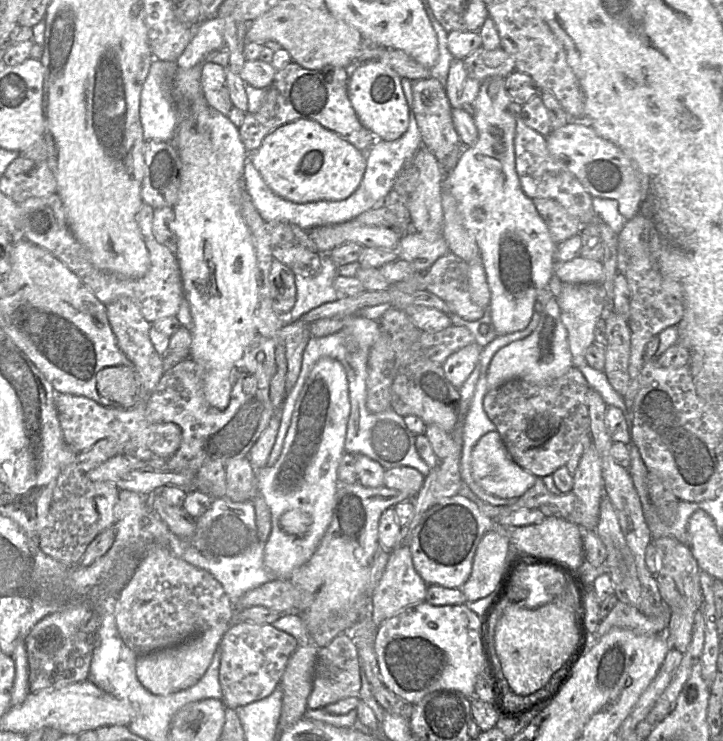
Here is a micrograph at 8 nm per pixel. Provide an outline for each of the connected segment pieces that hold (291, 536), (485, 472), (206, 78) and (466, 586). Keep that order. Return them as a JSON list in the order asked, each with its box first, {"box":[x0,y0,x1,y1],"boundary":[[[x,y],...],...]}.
[{"box":[255,357,350,579],"boundary":[[[330,357],[321,358],[312,368],[307,376],[302,390],[296,400],[294,411],[291,418],[283,448],[278,460],[272,466],[265,466],[261,469],[255,470],[257,479],[257,493],[265,500],[271,513],[271,532],[265,543],[264,548],[264,565],[266,569],[272,574],[274,579],[288,579],[293,572],[301,565],[306,563],[317,549],[321,539],[323,538],[332,519],[332,512],[335,505],[335,495],[338,487],[337,469],[341,457],[345,453],[344,444],[347,430],[347,422],[350,414],[350,400],[349,389],[346,371],[343,365],[336,359]]]},{"box":[471,431,537,498],"boundary":[[[497,431],[479,439],[472,451],[471,467],[476,483],[487,493],[500,498],[519,498],[534,485],[537,478],[512,459]]]},{"box":[201,62,233,116],"boundary":[[[212,62],[204,63],[201,69],[201,84],[209,106],[228,116],[233,104],[226,82],[225,67]]]},{"box":[461,532,511,601],"boundary":[[[487,532],[480,540],[472,564],[471,574],[461,587],[467,601],[484,598],[496,591],[511,541],[507,535]]]}]

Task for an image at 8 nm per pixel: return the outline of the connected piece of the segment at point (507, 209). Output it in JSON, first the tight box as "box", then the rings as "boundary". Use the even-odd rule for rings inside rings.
{"box":[442,77,558,335],"boundary":[[[501,77],[480,82],[472,115],[478,139],[474,145],[464,147],[457,165],[442,180],[442,189],[448,189],[457,200],[463,223],[479,248],[490,288],[489,311],[498,335],[528,326],[537,294],[549,287],[554,276],[558,247],[519,181],[515,167],[515,105],[504,82]]]}

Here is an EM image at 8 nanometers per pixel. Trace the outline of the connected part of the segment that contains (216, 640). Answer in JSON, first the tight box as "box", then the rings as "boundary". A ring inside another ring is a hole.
{"box":[136,623,229,696],"boundary":[[[218,623],[177,646],[138,656],[136,675],[139,682],[148,692],[157,696],[169,695],[192,687],[205,674],[223,635],[229,628],[229,623]]]}

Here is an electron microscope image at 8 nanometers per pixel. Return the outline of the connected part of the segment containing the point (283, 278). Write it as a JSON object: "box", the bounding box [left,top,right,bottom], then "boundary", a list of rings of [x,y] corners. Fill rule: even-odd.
{"box":[269,260,297,314],"boundary":[[[273,260],[269,281],[274,311],[279,314],[288,314],[296,302],[297,289],[294,272],[279,260]]]}

